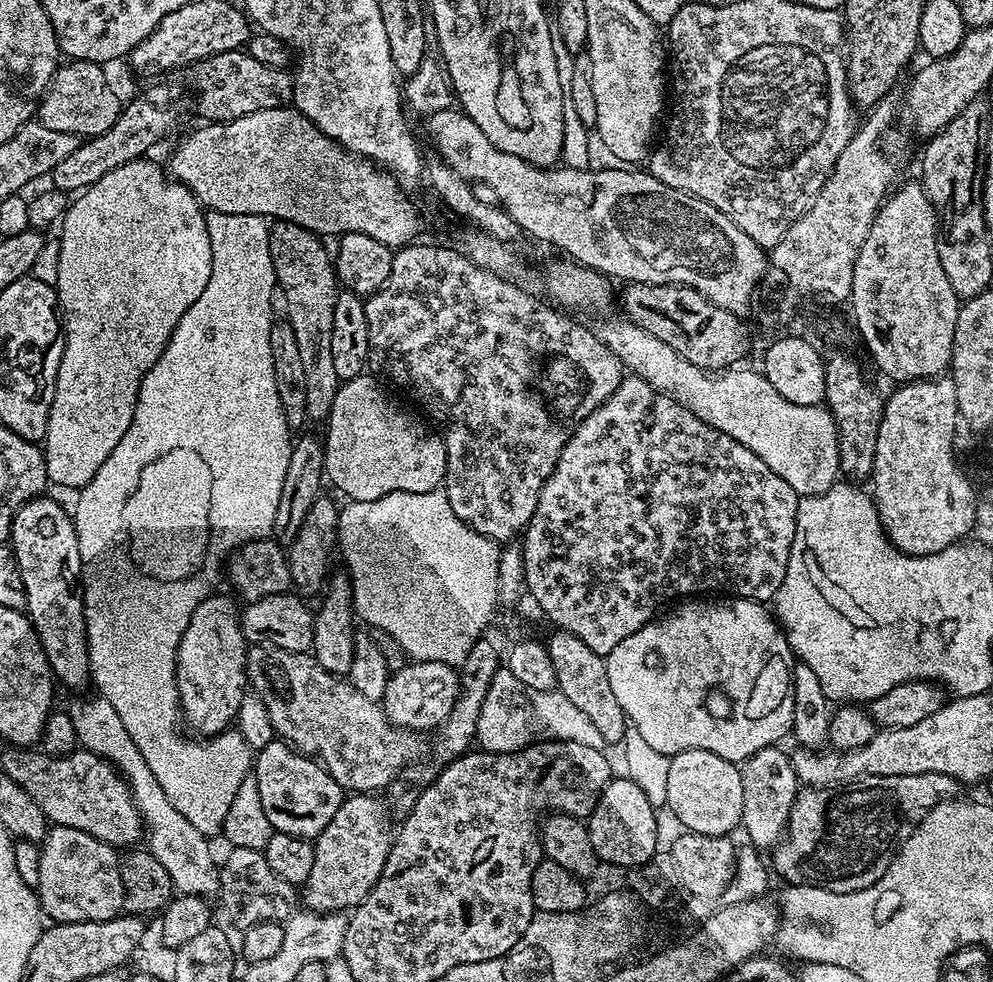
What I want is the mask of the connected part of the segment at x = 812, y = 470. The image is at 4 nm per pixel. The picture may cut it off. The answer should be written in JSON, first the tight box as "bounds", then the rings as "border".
{"bounds":[598,318,841,496],"border":[[[627,318],[619,319],[606,321],[598,328],[598,335],[631,375],[641,376],[647,384],[686,406],[690,414],[702,418],[702,422],[742,442],[742,446],[758,454],[782,482],[790,482],[797,496],[817,496],[837,483],[841,475],[840,436],[827,407],[788,402],[760,370],[751,372],[740,366],[719,374],[706,372],[694,366],[694,362],[686,362],[686,358],[666,346],[662,338],[646,334],[646,330]]]}

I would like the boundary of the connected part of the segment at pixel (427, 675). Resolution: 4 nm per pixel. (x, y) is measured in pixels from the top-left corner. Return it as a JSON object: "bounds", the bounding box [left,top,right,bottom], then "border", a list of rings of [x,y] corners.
{"bounds":[382,662,460,734],"border":[[[409,662],[404,669],[393,671],[388,677],[388,685],[384,691],[382,707],[385,716],[391,724],[396,724],[400,728],[406,728],[409,732],[424,734],[424,731],[435,730],[440,727],[440,723],[454,710],[454,704],[460,697],[460,673],[451,664],[442,662]]]}

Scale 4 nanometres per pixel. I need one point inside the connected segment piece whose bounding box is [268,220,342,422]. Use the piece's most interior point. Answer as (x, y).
(305, 271)

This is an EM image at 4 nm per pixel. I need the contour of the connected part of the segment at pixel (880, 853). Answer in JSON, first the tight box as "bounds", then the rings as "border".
{"bounds":[770,772,958,892],"border":[[[927,772],[921,776],[885,776],[882,784],[884,788],[856,788],[860,786],[852,786],[847,790],[841,790],[839,787],[834,788],[809,788],[797,791],[796,801],[792,804],[792,809],[788,815],[788,826],[784,830],[783,836],[780,838],[779,844],[771,849],[772,864],[770,860],[770,868],[773,873],[776,872],[782,879],[788,880],[789,885],[799,886],[802,884],[811,884],[817,888],[825,888],[831,892],[857,892],[863,888],[868,888],[872,884],[878,882],[878,878],[882,878],[882,874],[886,874],[886,870],[890,866],[893,856],[898,851],[898,845],[908,837],[912,831],[922,822],[922,818],[930,811],[934,805],[939,804],[942,800],[951,800],[957,795],[958,781],[944,774],[934,774]]]}

